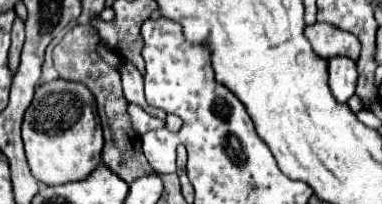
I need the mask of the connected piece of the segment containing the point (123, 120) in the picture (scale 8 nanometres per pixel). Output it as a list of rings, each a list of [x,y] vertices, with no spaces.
[[[76,25],[72,27],[64,39],[54,47],[54,67],[60,73],[62,79],[70,81],[82,81],[98,99],[98,115],[104,129],[104,149],[102,149],[102,161],[126,183],[132,183],[134,179],[152,173],[150,163],[146,161],[142,147],[140,147],[140,135],[132,129],[132,121],[128,115],[128,101],[122,93],[120,73],[118,69],[110,67],[102,57],[98,55],[98,43],[100,35],[92,25]]]

